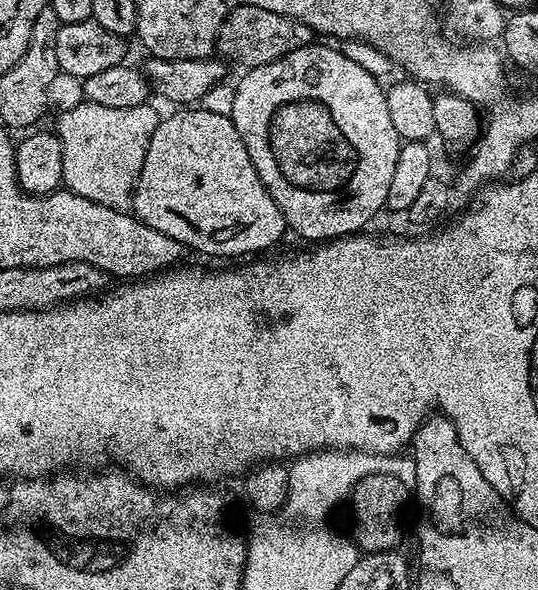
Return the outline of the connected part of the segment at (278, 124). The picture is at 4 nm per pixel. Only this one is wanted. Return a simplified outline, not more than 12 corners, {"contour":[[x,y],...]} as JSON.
{"contour":[[329,42],[227,108],[288,231],[360,233],[403,141]]}

